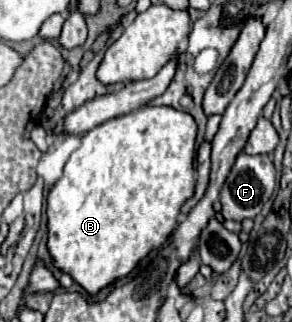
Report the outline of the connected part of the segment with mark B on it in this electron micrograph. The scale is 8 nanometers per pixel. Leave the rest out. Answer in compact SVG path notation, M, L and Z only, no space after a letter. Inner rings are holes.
M142 106L136 112L130 112L126 116L118 116L114 120L106 120L106 122L98 124L96 128L92 128L90 132L86 132L82 136L80 146L70 154L70 158L64 166L62 178L50 188L48 198L46 198L46 204L48 204L48 250L54 258L54 264L62 272L72 274L72 278L88 294L96 294L98 290L112 284L114 280L130 274L134 270L134 266L152 248L160 248L168 240L168 236L172 234L172 230L176 226L180 206L194 194L194 144L196 144L196 122L194 122L194 118L188 112L180 112L180 110L174 110L170 106Z

